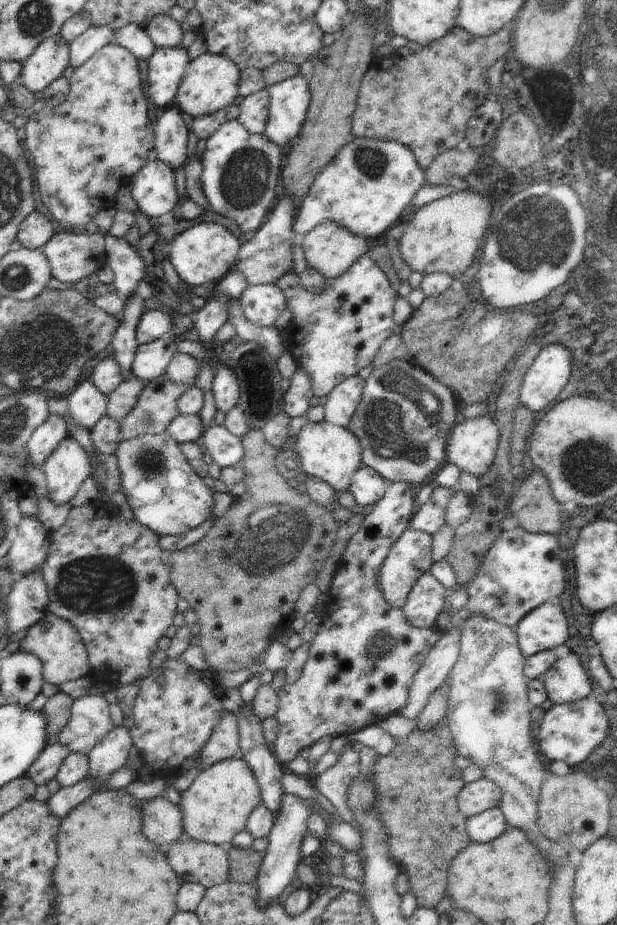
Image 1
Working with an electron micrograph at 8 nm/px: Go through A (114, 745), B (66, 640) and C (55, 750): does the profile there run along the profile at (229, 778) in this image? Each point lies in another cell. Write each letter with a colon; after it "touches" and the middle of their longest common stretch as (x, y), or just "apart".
A: apart
B: apart
C: apart

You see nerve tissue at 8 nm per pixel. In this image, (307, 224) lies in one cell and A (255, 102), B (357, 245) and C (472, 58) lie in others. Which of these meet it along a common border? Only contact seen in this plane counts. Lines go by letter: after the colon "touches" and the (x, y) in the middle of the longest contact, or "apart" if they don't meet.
A: apart
B: touches (339, 225)
C: touches (398, 142)

